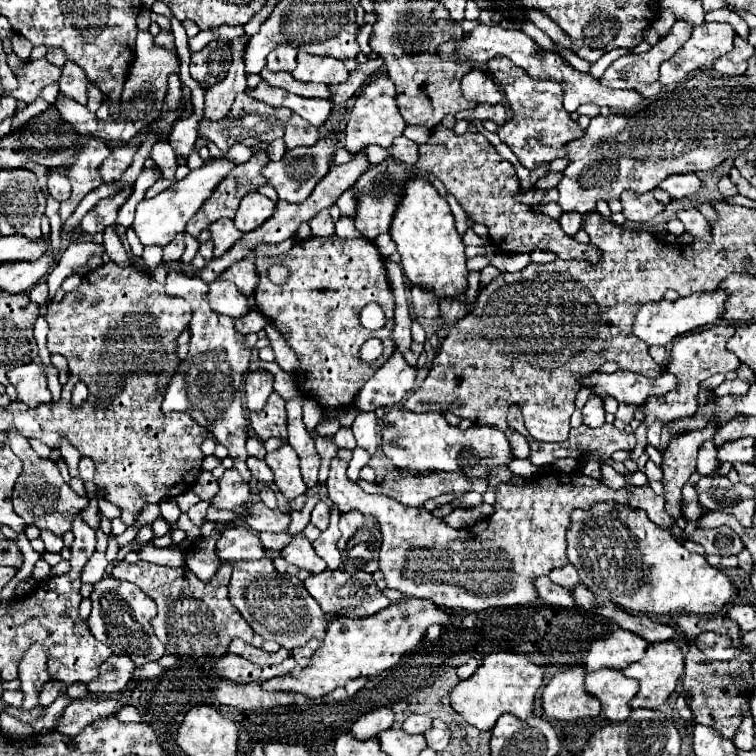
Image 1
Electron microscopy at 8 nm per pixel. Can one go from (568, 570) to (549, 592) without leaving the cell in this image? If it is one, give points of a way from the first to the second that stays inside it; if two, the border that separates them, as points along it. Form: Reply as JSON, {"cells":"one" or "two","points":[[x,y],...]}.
{"cells":"two","points":[[548,576],[551,579],[552,583],[555,583],[556,585],[560,585],[560,587],[565,587],[566,589],[571,590]]}

